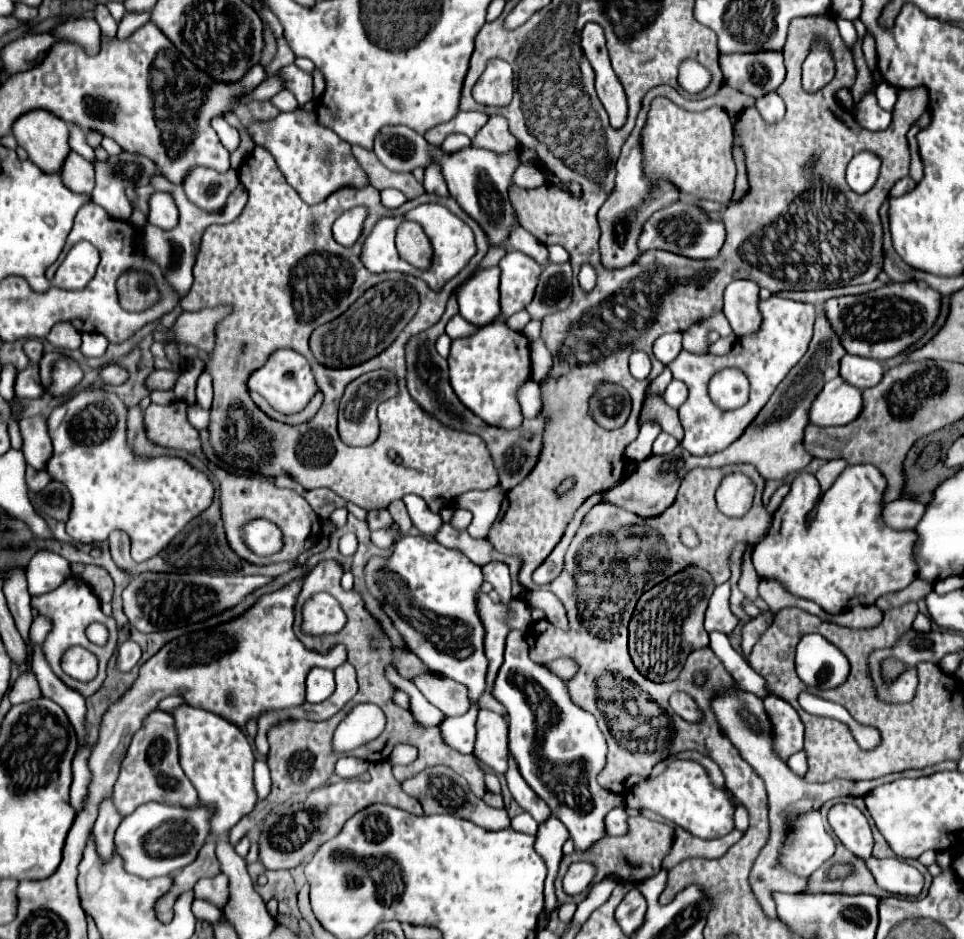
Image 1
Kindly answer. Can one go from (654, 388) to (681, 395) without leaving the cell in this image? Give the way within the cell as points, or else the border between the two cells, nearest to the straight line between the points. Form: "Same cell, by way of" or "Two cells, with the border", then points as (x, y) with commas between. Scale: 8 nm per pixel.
Two cells, with the border (663, 397), (663, 394), (665, 394), (665, 390), (667, 390), (667, 386), (669, 386), (669, 384), (674, 379)

